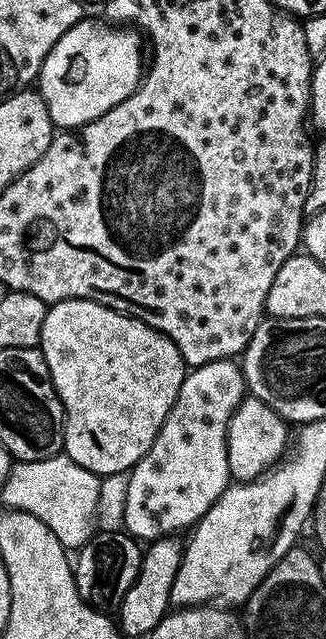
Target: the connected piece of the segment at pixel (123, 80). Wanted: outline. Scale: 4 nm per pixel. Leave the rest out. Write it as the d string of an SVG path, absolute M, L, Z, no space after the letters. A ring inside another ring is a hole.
M83 18L47 54L47 58L41 63L40 73L35 81L43 102L51 114L51 122L61 130L79 130L84 124L90 124L92 120L98 120L107 110L119 106L133 91L136 90L143 76L143 64L141 68L141 56L137 53L137 40L128 36L128 31L114 28L103 23L100 19L89 20Z

